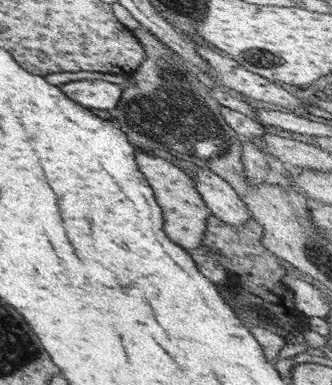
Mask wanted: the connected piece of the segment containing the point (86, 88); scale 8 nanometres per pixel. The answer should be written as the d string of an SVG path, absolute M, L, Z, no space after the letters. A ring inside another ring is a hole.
M77 80L61 84L59 87L70 100L84 108L98 108L110 112L117 108L123 91L121 85L104 80Z

